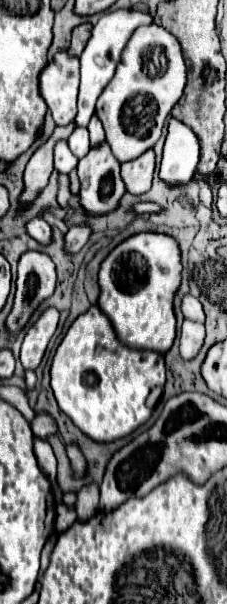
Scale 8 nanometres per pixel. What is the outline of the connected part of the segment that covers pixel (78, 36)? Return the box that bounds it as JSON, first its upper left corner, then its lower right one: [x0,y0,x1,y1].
[70,23,92,55]

